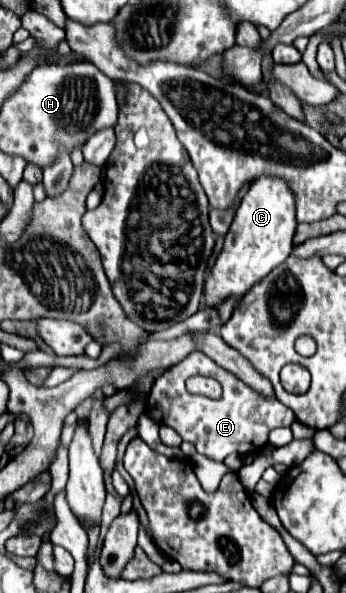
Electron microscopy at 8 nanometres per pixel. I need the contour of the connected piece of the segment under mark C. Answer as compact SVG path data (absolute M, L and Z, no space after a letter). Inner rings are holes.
M261 175L251 183L251 189L243 197L237 215L225 235L223 251L217 257L215 267L205 283L207 307L219 307L227 297L241 299L257 281L281 265L293 251L293 233L297 227L295 195L283 177Z

